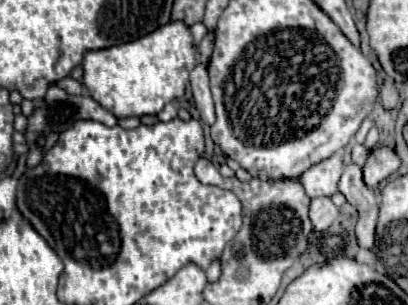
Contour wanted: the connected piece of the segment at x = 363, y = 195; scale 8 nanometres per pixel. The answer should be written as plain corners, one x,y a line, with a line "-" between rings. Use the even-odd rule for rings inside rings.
344,162
344,172
338,182
338,190
346,196
346,200
358,208
358,224
356,238
362,248
374,248
374,226
378,218
376,194
362,182
362,170
354,162

